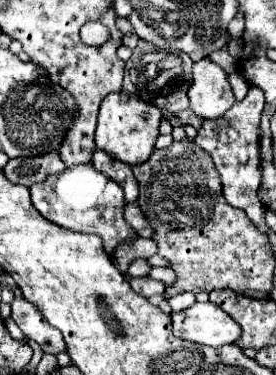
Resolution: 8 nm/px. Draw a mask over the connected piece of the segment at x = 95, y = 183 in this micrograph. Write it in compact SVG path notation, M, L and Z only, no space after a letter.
M76 165L64 169L62 173L56 173L54 177L48 177L38 185L32 185L30 195L32 195L32 205L48 221L70 231L92 233L102 237L108 255L114 253L120 241L136 239L134 229L130 229L130 225L126 225L122 217L122 205L126 201L120 185L110 181L110 177L106 177L104 173L98 173L92 165Z

